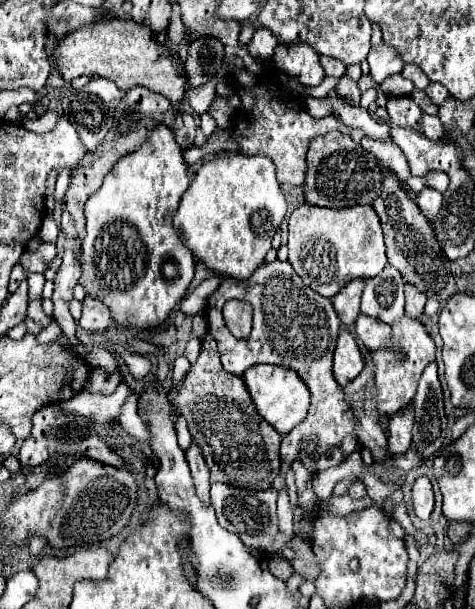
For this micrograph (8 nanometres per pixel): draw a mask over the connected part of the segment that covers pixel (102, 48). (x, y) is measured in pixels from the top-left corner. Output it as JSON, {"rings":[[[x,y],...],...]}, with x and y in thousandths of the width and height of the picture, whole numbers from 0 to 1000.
{"rings":[[[227,30],[139,56],[118,79],[118,108],[139,135],[152,135],[177,122],[206,122],[236,131],[253,148],[303,141],[328,154],[349,158],[362,171],[375,171],[396,144],[396,125],[383,115],[379,102],[337,102],[341,92],[354,89],[358,82],[349,76],[337,76],[324,66],[320,49],[303,39]]]}

